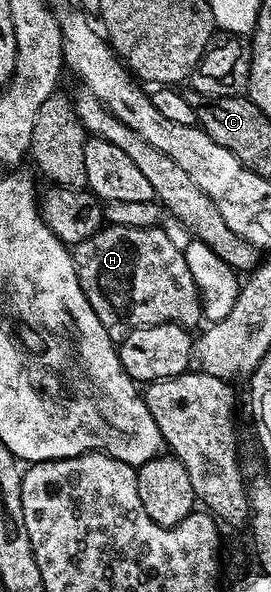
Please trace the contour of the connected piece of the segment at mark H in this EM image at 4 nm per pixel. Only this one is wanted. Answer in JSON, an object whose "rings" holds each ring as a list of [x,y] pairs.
{"rings":[[[107,224],[88,239],[73,246],[72,252],[80,287],[88,303],[92,303],[96,319],[100,319],[104,331],[108,331],[108,335],[115,343],[121,343],[132,330],[140,327],[172,323],[193,330],[194,324],[203,320],[202,299],[192,279],[192,271],[188,271],[185,252],[162,230],[162,227],[145,229]]]}

